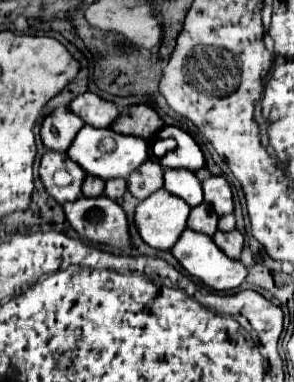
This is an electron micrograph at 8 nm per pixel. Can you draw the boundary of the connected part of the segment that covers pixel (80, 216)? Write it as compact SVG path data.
M106 195L96 199L80 197L78 201L66 203L64 211L66 219L82 239L112 245L112 249L118 251L124 251L132 245L126 213Z

